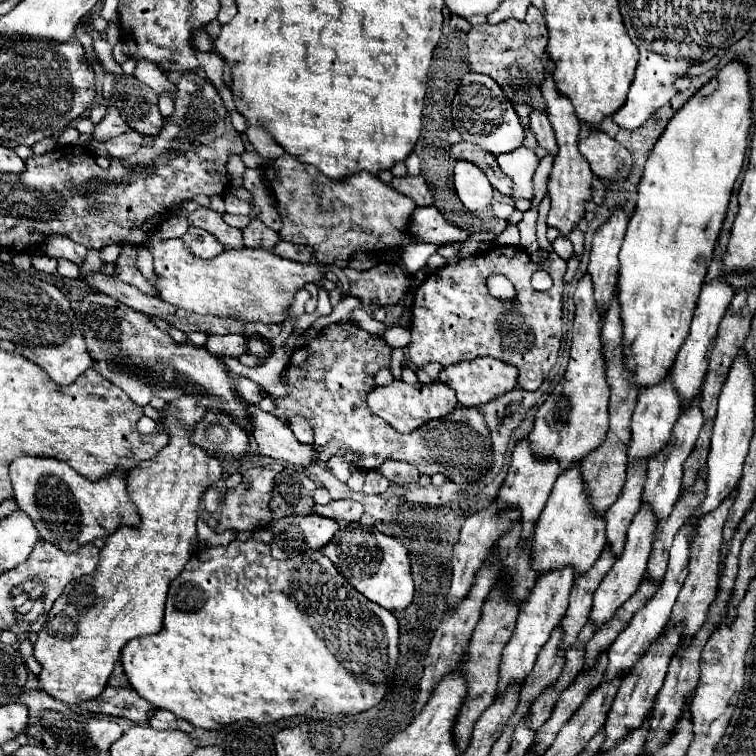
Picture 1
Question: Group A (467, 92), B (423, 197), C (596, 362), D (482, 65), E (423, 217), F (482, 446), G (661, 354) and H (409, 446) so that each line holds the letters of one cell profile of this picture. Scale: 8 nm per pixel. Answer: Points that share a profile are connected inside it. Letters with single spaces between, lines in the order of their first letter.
A
B
C
D
E
F H
G

